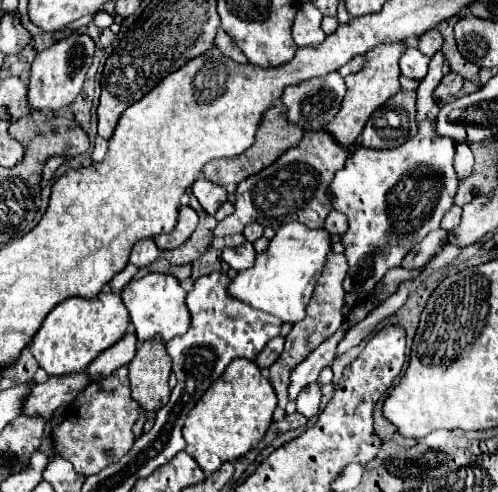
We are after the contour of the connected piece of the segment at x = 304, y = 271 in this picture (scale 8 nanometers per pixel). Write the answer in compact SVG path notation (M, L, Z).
M288 222L276 230L270 246L256 254L256 262L248 270L240 270L228 284L228 294L248 306L276 314L284 322L300 322L306 314L306 306L312 298L320 268L324 268L324 256L330 250L330 234L322 228L308 228L300 222Z

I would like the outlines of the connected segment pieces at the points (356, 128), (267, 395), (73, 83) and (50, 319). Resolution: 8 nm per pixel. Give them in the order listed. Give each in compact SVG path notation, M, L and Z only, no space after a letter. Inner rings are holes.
M394 42L394 44L386 44L386 46L376 46L374 50L370 50L366 54L366 64L360 72L356 74L350 74L346 76L346 96L342 100L342 106L340 106L340 112L334 116L332 122L328 122L328 126L324 126L324 132L332 134L332 138L344 146L344 148L350 148L358 136L362 134L362 128L366 124L366 120L370 118L370 114L380 108L392 94L398 92L400 88L400 66L398 66L398 60L400 60L400 54L404 50L404 44L402 42Z
M232 360L224 374L204 392L204 396L190 410L182 428L188 448L198 466L206 474L212 474L224 462L234 462L236 458L252 450L272 424L274 408L276 394L266 374L252 360Z
M70 34L64 40L58 40L44 52L40 52L30 68L28 80L28 104L32 110L60 110L68 106L78 92L82 90L84 76L92 64L94 42L88 34Z
M100 292L96 298L92 300L84 300L84 298L70 298L60 302L42 322L40 330L34 334L32 342L30 342L30 352L34 354L34 358L38 360L40 368L44 368L48 372L48 376L62 376L62 374L72 374L72 372L84 372L86 366L106 348L114 346L128 330L130 318L126 312L126 306L122 302L122 298L118 294L104 294Z

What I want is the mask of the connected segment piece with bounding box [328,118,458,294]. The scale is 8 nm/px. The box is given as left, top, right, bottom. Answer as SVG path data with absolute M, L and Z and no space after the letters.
M432 120L418 126L418 134L402 146L390 150L356 148L342 170L328 186L332 208L348 218L348 230L342 234L348 274L342 282L350 294L372 290L376 282L394 266L400 266L410 248L428 232L440 228L440 220L454 204L458 180L454 172L452 138L436 138Z

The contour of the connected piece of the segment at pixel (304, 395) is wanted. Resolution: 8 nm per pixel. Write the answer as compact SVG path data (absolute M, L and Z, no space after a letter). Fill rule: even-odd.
M314 382L314 384L308 384L296 398L296 410L300 414L304 414L306 418L312 418L318 414L318 408L320 408L320 386Z

